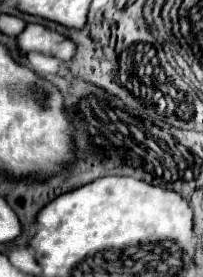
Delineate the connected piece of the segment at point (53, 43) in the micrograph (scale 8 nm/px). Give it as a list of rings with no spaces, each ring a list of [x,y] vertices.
[[[38,23],[28,25],[18,35],[18,45],[20,45],[22,53],[42,51],[42,53],[50,53],[62,61],[72,59],[76,53],[76,45],[70,39],[66,39],[56,29],[48,29],[48,27],[38,25]]]

